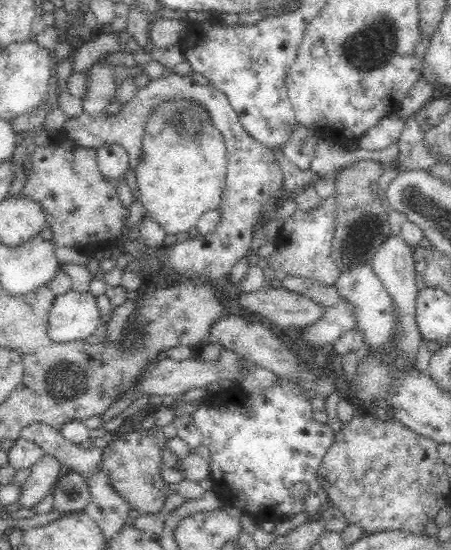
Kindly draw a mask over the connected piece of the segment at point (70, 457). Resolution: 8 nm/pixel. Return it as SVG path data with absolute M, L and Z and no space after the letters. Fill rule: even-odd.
M32 422L22 428L19 436L38 445L43 453L56 457L64 469L71 467L70 471L80 473L83 477L96 472L98 464L101 464L102 448L81 448L80 445L67 441L59 430L48 424Z

